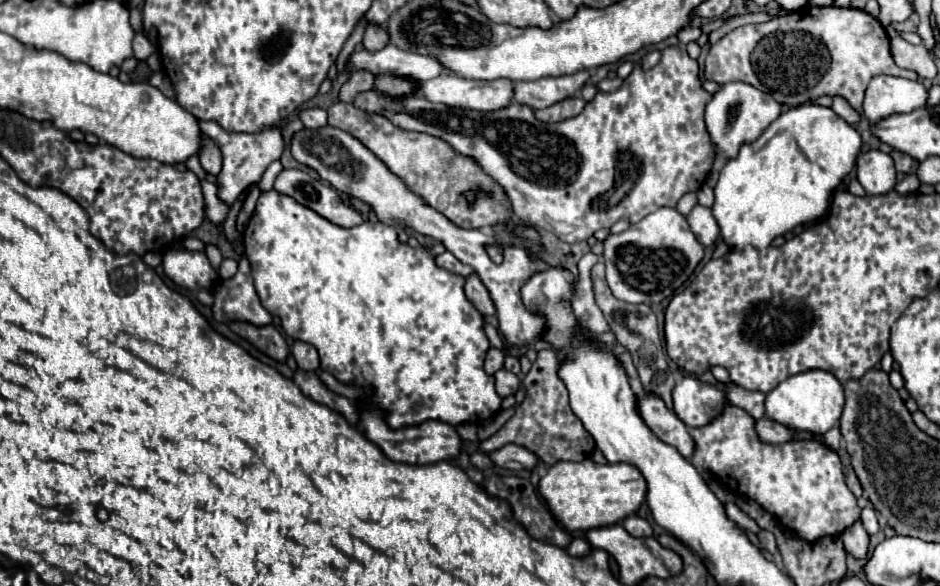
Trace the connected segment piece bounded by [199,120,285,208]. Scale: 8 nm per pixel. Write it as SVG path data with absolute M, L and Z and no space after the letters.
M199 120L199 128L203 134L207 134L209 138L215 140L215 144L221 148L223 152L223 168L217 174L217 196L219 200L223 200L229 208L235 204L235 200L239 198L239 194L249 188L251 184L259 182L265 168L273 162L279 160L283 154L283 136L279 134L279 130L263 130L259 134L237 134L237 132L227 132L223 130L217 122L211 120Z

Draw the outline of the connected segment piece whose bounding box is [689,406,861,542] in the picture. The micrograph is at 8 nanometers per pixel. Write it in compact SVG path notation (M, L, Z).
M727 406L721 418L713 420L711 424L707 424L707 426L703 426L703 428L689 428L689 434L691 434L693 442L695 442L695 450L693 450L693 456L691 456L691 464L693 464L697 470L709 470L709 472L711 472L723 486L727 486L729 490L753 498L763 510L767 510L769 514L773 514L783 528L795 532L799 538L803 538L803 540L807 540L807 542L815 542L815 540L819 540L819 538L823 538L823 536L839 536L847 526L851 526L851 524L855 524L855 522L859 520L861 508L857 506L857 498L853 496L853 492L851 492L851 490L847 488L847 484L845 484L841 460L839 460L837 452L833 452L833 450L827 448L825 444L821 444L821 442L817 442L817 440L795 440L795 442L785 442L785 444L763 444L763 442L757 438L755 420L753 420L745 410L741 410L741 408L737 408L737 406Z

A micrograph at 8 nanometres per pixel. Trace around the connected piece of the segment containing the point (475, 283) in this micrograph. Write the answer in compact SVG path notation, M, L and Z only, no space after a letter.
M469 274L465 278L465 296L483 316L493 316L495 314L495 306L491 302L491 296L489 296L487 288L481 284L477 274Z

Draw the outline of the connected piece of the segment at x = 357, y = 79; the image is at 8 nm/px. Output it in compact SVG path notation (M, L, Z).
M365 70L363 72L353 72L349 76L349 82L343 84L343 88L341 88L341 100L351 102L359 92L371 90L373 82L375 82L375 76L371 72L365 72Z

